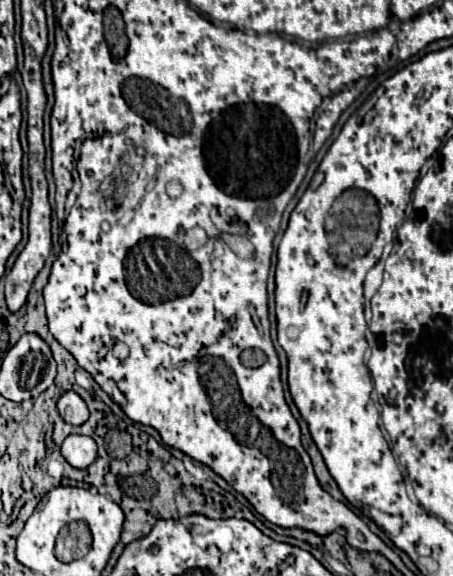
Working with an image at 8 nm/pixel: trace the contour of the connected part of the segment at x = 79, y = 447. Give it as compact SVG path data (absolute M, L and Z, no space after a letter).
M68 435L62 443L62 455L72 467L84 469L96 459L96 441L86 435Z

